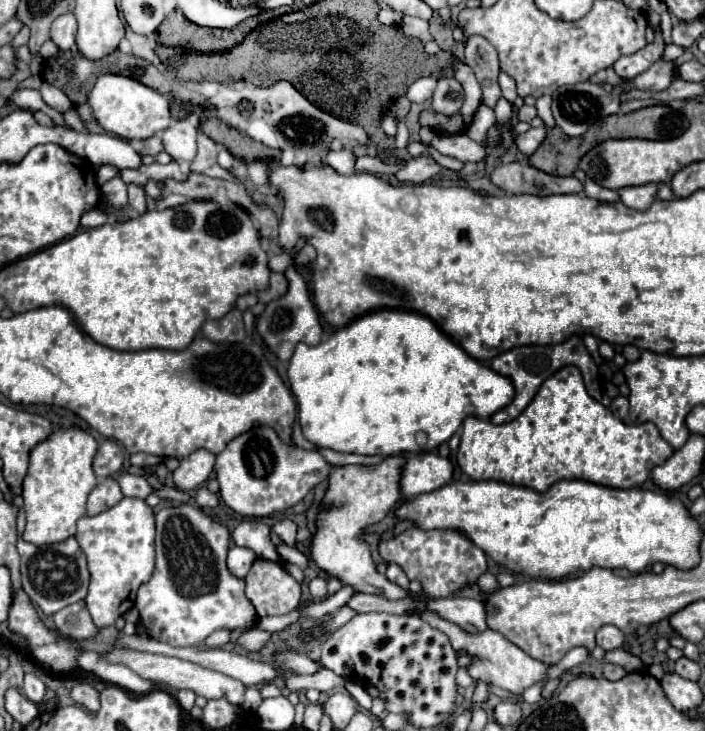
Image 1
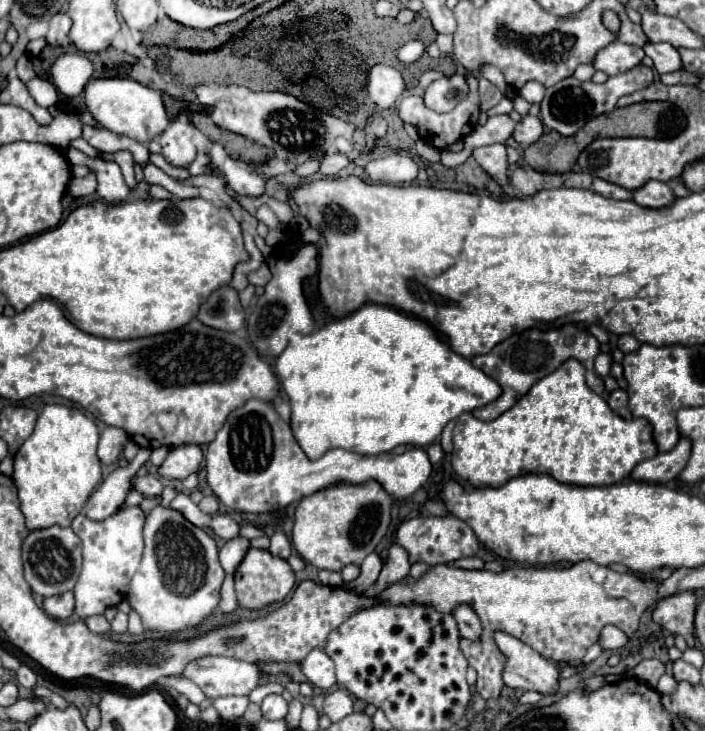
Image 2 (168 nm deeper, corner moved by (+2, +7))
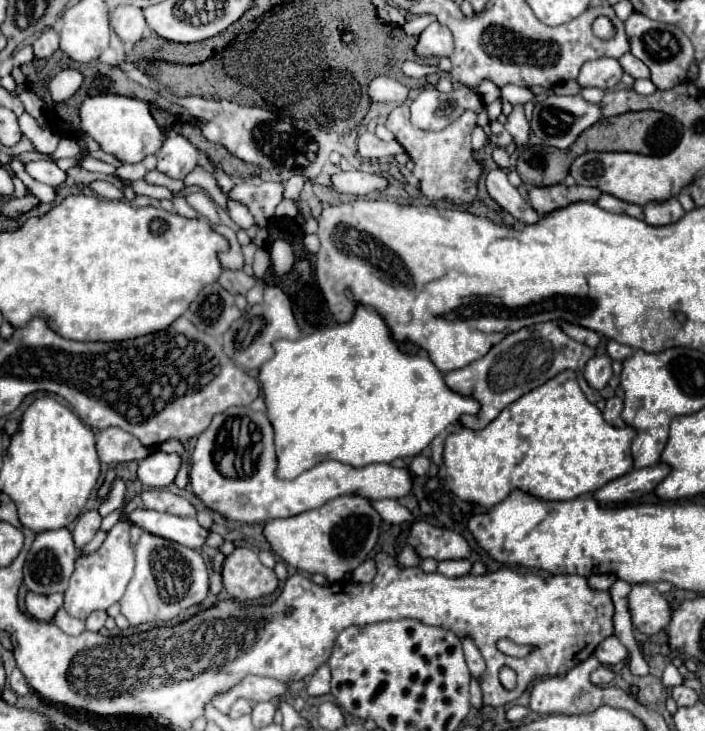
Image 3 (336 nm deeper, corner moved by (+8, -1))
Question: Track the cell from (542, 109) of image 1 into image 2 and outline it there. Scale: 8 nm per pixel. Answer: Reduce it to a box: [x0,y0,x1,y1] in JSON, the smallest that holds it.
[517,82,545,104]

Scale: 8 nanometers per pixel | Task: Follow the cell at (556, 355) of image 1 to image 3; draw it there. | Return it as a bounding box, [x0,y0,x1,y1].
[445,324,601,430]

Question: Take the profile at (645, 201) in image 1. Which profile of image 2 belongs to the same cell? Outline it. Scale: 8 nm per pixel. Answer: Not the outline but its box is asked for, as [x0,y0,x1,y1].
[633,180,677,208]

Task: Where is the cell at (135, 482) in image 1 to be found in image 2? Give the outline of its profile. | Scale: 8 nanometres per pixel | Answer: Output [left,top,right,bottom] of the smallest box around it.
[133,476,163,496]

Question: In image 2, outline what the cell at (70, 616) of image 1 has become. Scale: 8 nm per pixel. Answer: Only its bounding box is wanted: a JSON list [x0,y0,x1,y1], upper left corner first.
[43,592,73,620]

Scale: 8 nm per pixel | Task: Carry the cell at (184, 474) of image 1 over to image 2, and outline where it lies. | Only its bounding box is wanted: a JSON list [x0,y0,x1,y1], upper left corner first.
[159,444,203,480]

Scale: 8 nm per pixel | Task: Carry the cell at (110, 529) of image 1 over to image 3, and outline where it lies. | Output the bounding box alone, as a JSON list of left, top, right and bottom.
[65,520,135,620]

